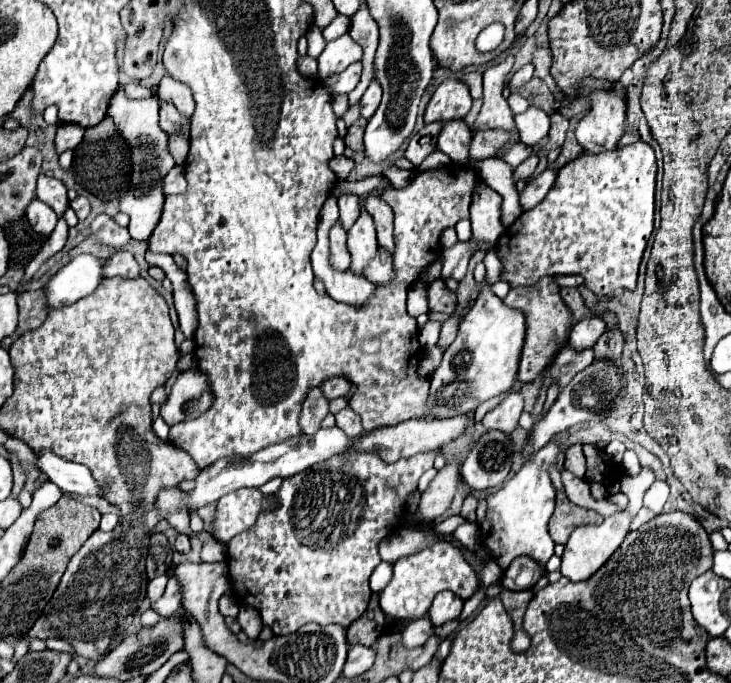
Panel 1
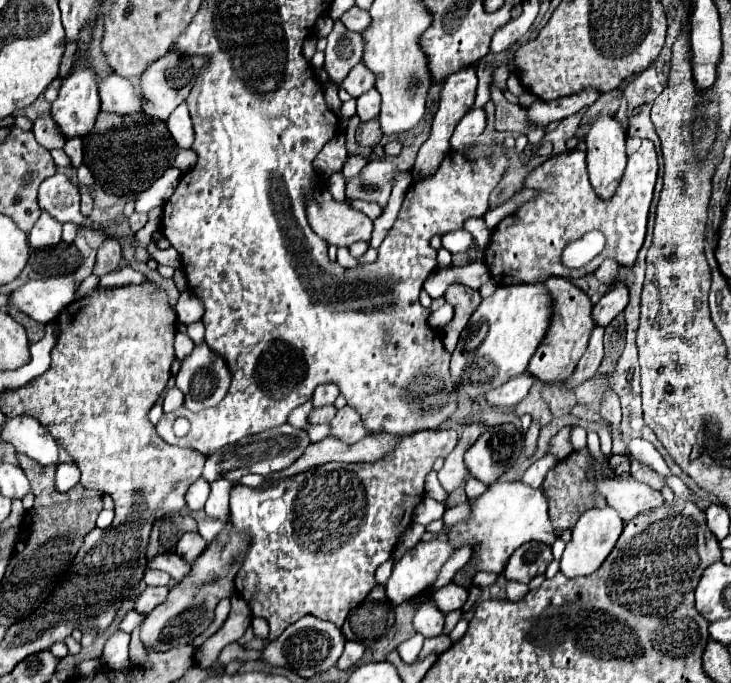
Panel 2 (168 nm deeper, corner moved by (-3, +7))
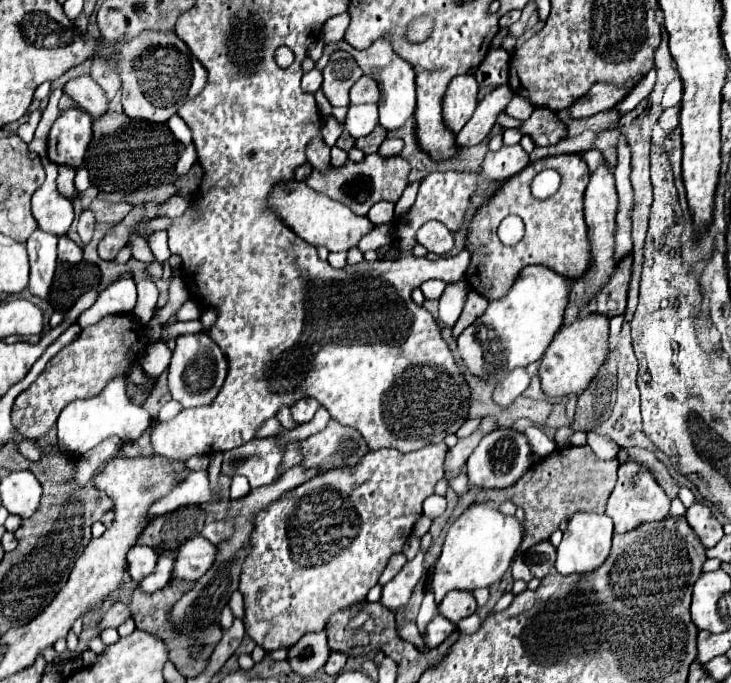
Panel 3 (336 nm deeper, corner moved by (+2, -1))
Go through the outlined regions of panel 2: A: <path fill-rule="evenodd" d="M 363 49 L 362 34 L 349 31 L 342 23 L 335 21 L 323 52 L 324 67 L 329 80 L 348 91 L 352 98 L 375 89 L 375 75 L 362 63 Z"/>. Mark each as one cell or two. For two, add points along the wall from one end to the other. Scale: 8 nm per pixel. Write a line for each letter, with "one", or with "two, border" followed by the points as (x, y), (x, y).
A: two, border (361, 62), (348, 73), (337, 86)

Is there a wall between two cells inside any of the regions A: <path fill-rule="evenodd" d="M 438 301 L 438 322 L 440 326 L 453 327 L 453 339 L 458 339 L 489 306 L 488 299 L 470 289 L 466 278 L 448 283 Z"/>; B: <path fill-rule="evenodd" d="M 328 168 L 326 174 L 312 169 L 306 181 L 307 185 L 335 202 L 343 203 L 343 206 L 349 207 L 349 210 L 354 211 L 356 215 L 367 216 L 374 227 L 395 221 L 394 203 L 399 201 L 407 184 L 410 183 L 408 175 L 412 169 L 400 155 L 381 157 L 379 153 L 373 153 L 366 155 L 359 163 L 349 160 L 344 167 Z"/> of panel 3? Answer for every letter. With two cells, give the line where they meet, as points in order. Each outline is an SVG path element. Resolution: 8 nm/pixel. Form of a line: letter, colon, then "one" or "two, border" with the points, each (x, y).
A: two, border (471, 290), (465, 297), (461, 312), (453, 327)
B: two, border (393, 204), (390, 201), (379, 201), (366, 215)

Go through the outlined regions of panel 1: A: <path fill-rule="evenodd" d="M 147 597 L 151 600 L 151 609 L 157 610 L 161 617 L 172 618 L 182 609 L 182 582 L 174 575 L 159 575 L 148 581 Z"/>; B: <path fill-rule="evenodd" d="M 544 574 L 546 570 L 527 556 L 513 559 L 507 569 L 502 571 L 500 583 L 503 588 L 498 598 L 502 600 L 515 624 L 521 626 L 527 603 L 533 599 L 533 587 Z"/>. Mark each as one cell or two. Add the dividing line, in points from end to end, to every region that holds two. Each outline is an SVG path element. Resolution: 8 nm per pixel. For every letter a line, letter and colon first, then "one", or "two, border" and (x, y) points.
A: two, border (169, 575), (162, 596), (152, 603)
B: two, border (503, 588), (514, 590), (532, 589)

